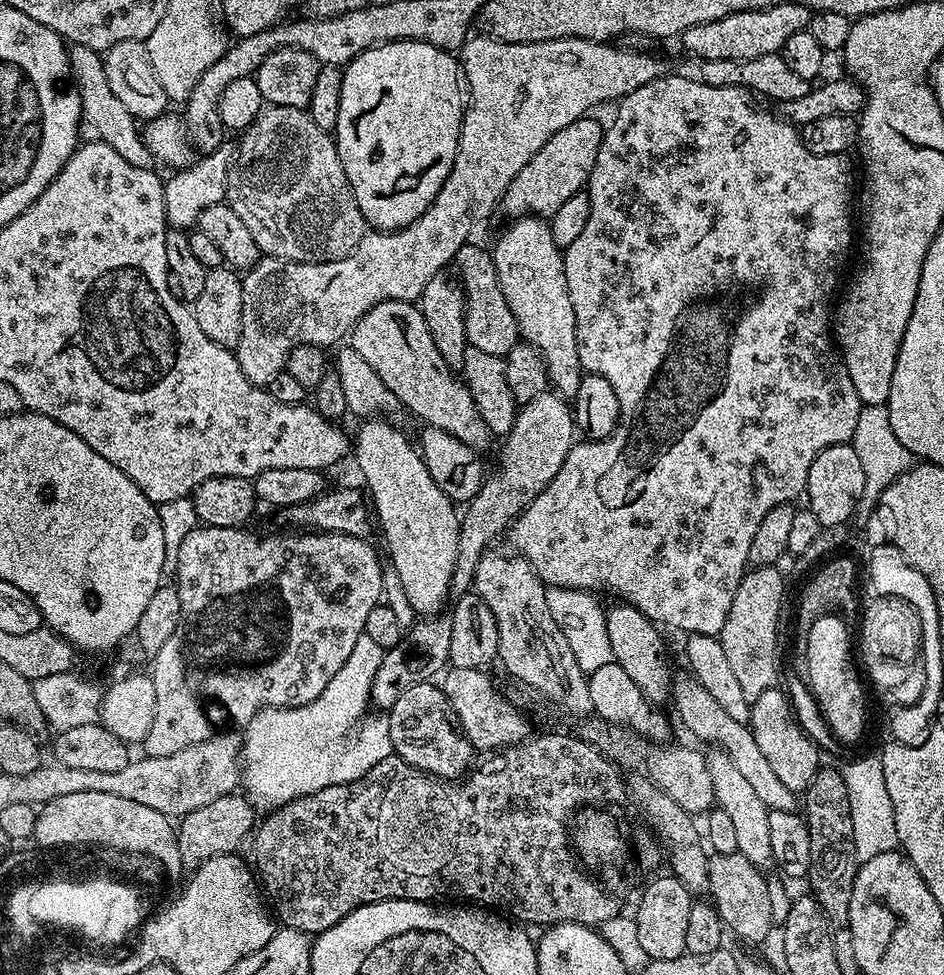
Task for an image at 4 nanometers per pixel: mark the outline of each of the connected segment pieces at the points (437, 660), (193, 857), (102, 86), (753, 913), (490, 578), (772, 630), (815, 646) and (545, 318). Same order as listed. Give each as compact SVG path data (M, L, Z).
M444 614L437 615L435 618L417 619L413 627L401 635L400 641L393 648L385 651L382 662L378 662L378 674L374 674L372 683L370 700L375 707L377 704L381 710L392 708L394 702L402 698L402 693L410 690L410 686L427 684L449 667L451 625L451 619Z
M233 794L218 798L199 810L190 810L190 814L179 817L176 841L181 869L195 870L219 856L233 855L237 851L236 847L247 836L249 839L253 831L252 811L254 811L253 805L243 795Z
M72 44L68 61L72 67L72 82L76 86L76 93L80 95L80 111L83 119L92 123L92 128L96 131L95 135L103 140L106 146L118 150L126 162L132 166L142 166L143 168L152 168L154 161L150 150L144 141L144 133L141 125L135 116L122 106L120 99L114 95L114 89L110 86L110 78L106 78L104 69L104 58L93 48L87 48L81 44Z
M740 852L713 855L708 862L707 895L715 904L720 919L744 940L760 944L772 932L774 921L770 914L768 880L761 869Z
M496 551L485 552L478 562L474 592L482 598L482 602L486 602L486 606L490 606L490 614L494 614L498 622L499 663L504 663L505 670L514 679L529 684L562 711L593 711L588 676L579 668L562 630L550 616L544 592L546 585L523 556L503 556Z
M753 567L745 571L744 581L734 594L730 614L718 637L726 659L734 669L734 675L749 702L766 690L777 687L776 635L780 632L780 611L784 608L784 576L779 567Z
M829 614L827 616L823 616L822 618L818 618L814 623L810 626L810 630L808 631L808 637L806 638L806 652L805 652L805 669L806 669L806 677L808 676L808 684L812 687L812 696L816 699L816 704L820 707L820 712L824 715L824 720L828 723L828 728L833 732L834 735L837 736L838 739L841 740L844 744L852 744L855 740L860 740L864 736L864 688L860 685L860 676L861 673L858 671L856 673L856 668L852 665L852 656L854 660L854 636L848 633L848 628L844 625L845 617L840 614Z
M522 216L511 221L512 224L500 237L496 240L496 245L491 245L492 261L496 267L498 274L498 286L502 286L502 294L506 294L506 306L510 306L510 314L514 314L514 322L520 331L520 340L534 345L539 350L540 357L544 360L544 365L548 371L548 383L551 391L557 396L565 398L575 398L578 394L578 386L580 385L580 377L582 369L580 359L578 358L578 338L576 337L576 319L574 318L574 302L570 302L570 290L566 286L566 270L564 269L564 254L554 242L554 234L552 233L551 223L547 219L539 216Z

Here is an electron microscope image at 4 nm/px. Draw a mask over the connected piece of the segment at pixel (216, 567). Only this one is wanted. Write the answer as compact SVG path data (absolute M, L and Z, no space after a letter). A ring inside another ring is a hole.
M197 526L193 531L184 538L182 546L177 550L178 568L174 577L174 583L178 590L178 598L182 602L182 614L180 615L180 625L178 630L174 630L174 634L170 634L170 642L166 642L166 646L162 646L162 650L158 650L158 654L151 657L150 675L154 682L154 722L150 726L150 730L146 734L146 738L142 742L142 748L149 756L165 756L166 754L178 754L178 750L186 750L186 746L194 746L194 742L202 742L206 738L210 738L214 734L212 728L212 720L208 717L208 711L216 712L221 708L234 723L244 726L256 714L264 708L303 708L305 704L314 702L318 698L318 694L322 694L322 690L326 690L326 686L330 682L330 678L334 678L334 674L338 674L338 670L342 670L342 666L346 662L346 658L350 658L350 650L354 650L354 642L358 642L358 638L364 635L364 627L366 626L366 617L370 614L370 610L374 610L376 604L381 603L383 593L383 567L382 556L376 553L374 545L370 544L367 539L362 537L352 537L346 533L336 532L320 532L304 530L300 536L291 536L291 531L284 530L284 533L276 532L273 536L259 536L256 532L251 532L251 527L241 526L239 528L210 528L207 526Z

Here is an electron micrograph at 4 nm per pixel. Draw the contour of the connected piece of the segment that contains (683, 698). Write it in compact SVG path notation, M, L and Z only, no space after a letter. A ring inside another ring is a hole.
M683 674L671 681L670 684L670 704L676 707L676 716L684 723L684 728L692 736L697 736L700 740L712 744L719 751L724 752L734 762L734 767L742 773L742 778L750 782L750 787L758 793L758 798L769 810L786 810L787 812L797 811L797 793L786 790L774 775L774 770L767 764L766 758L762 755L762 750L758 747L758 742L754 742L754 734L748 724L734 722L710 694L706 694L706 689L691 674Z

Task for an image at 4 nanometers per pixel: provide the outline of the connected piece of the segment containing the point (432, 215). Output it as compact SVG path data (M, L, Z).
M483 34L468 38L458 52L459 59L462 61L462 80L466 85L466 107L463 109L460 122L458 150L454 158L454 166L450 170L446 182L442 182L442 190L438 190L434 202L430 202L426 214L422 214L422 218L410 222L410 226L399 228L396 232L365 231L362 242L358 242L356 249L341 260L327 260L321 264L300 264L297 260L281 260L275 256L264 256L256 265L243 273L242 338L238 338L234 351L238 366L242 370L242 374L246 374L249 382L267 386L279 372L287 369L289 355L298 346L318 345L328 348L330 344L335 343L334 345L337 345L340 342L338 340L343 337L345 339L351 333L352 327L356 324L358 318L362 318L362 314L366 314L366 310L370 310L378 302L386 302L387 300L419 301L422 290L426 290L426 282L430 282L430 278L441 275L447 269L444 267L447 264L449 267L455 261L458 250L462 250L462 246L473 239L472 231L495 208L497 211L498 205L503 201L506 186L510 186L510 182L514 182L514 174L518 174L518 170L522 170L522 166L526 166L526 162L530 162L530 158L534 158L534 154L538 154L538 150L542 150L542 146L546 146L546 142L550 142L550 138L554 138L554 134L558 134L558 130L566 130L566 126L570 126L574 121L585 119L591 113L588 112L591 108L596 108L599 104L606 103L607 100L619 101L621 98L630 95L634 90L638 90L638 86L646 86L646 82L665 75L666 68L664 68L663 62L658 57L651 56L648 52L631 52L628 48L615 48L616 46L612 42L579 40L578 38L543 40L542 42L530 42L529 44L511 44L505 40L493 40L491 36Z

